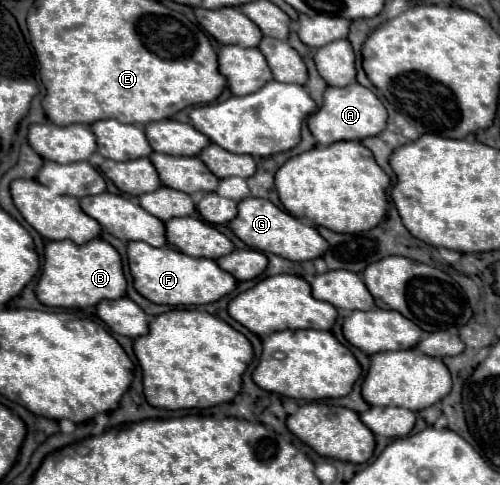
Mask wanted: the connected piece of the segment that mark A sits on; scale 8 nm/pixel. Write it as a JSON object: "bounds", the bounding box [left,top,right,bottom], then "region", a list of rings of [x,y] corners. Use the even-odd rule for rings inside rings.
{"bounds":[308,83,386,145],"region":[[[350,83],[346,87],[328,87],[324,91],[324,105],[308,117],[308,129],[318,141],[318,145],[332,145],[336,141],[362,141],[374,137],[386,127],[386,109],[382,101],[360,83]]]}

